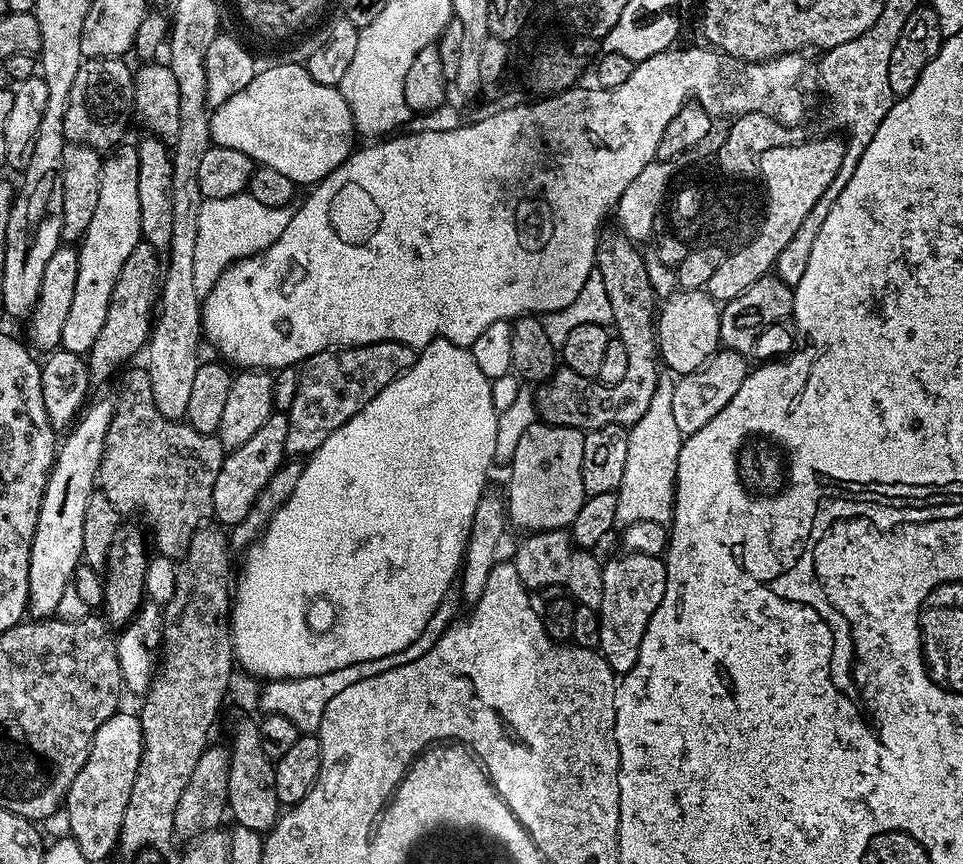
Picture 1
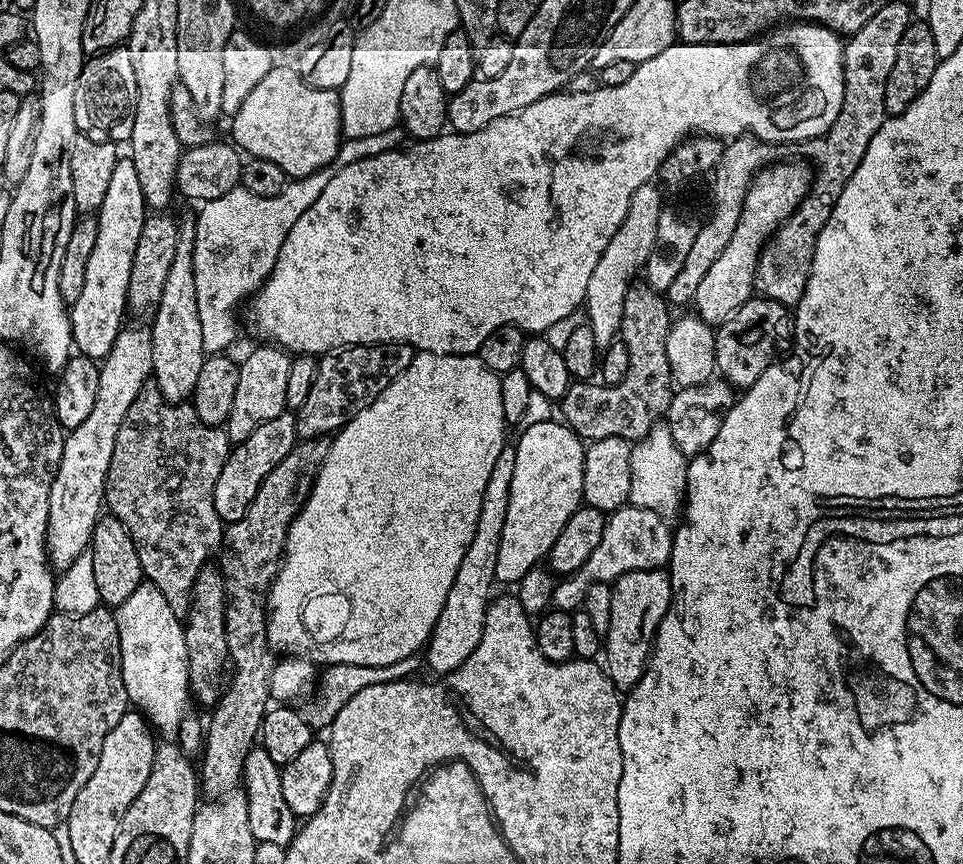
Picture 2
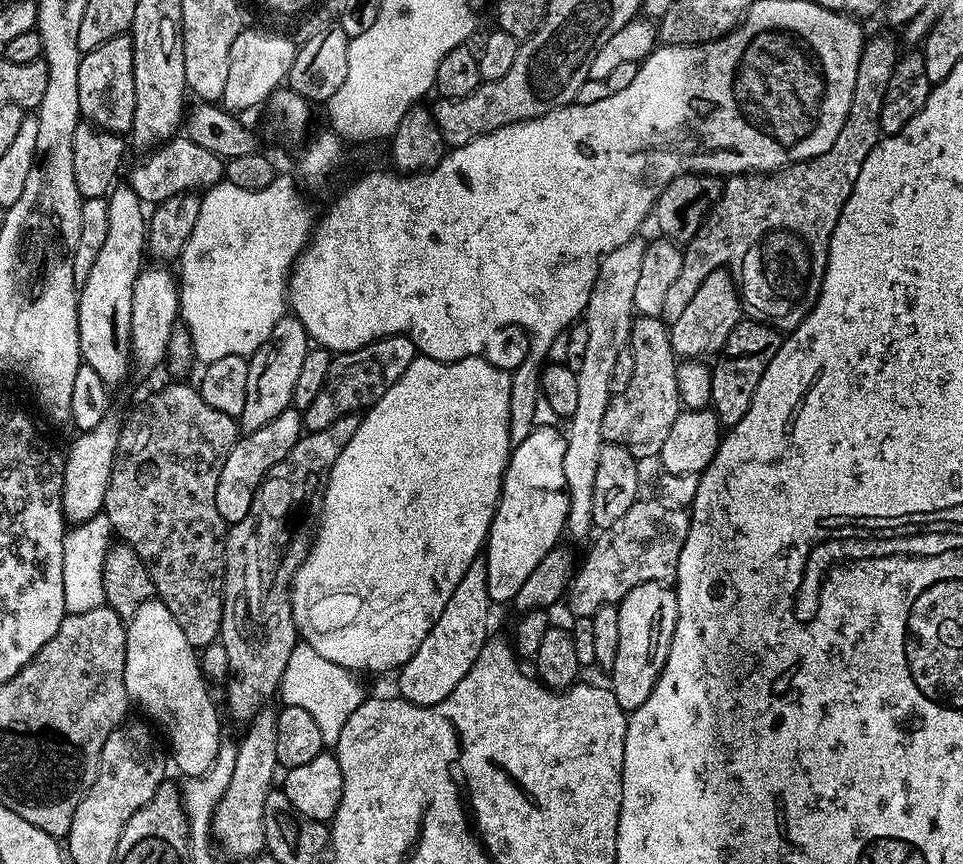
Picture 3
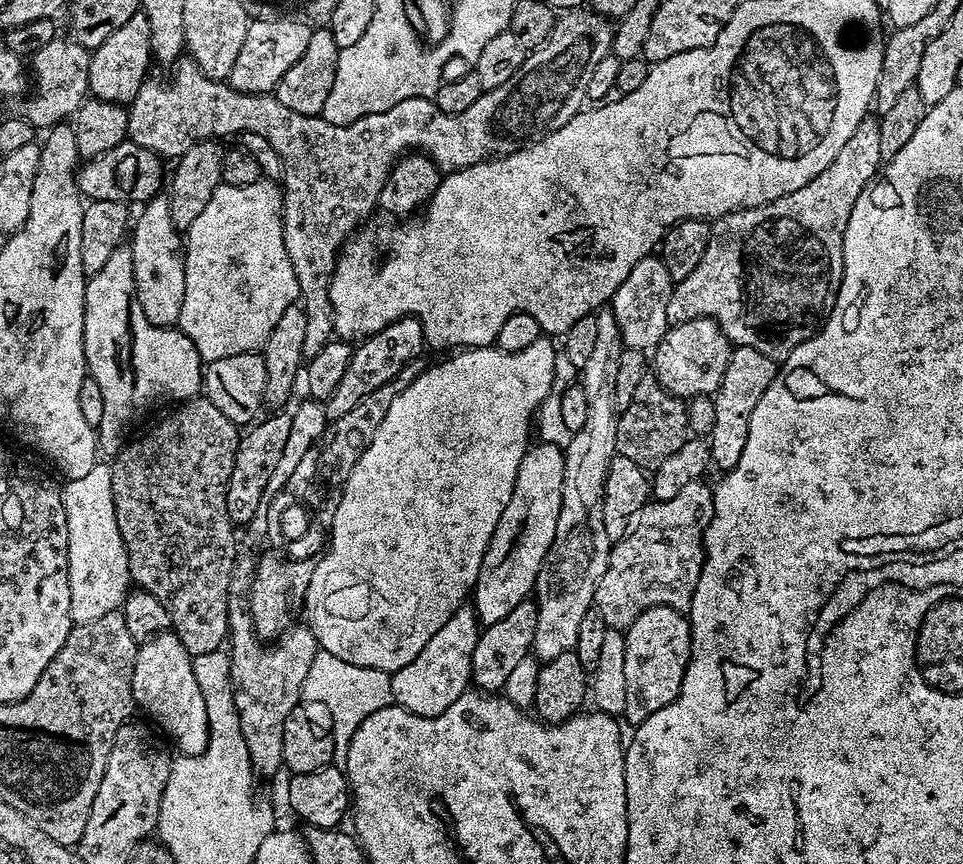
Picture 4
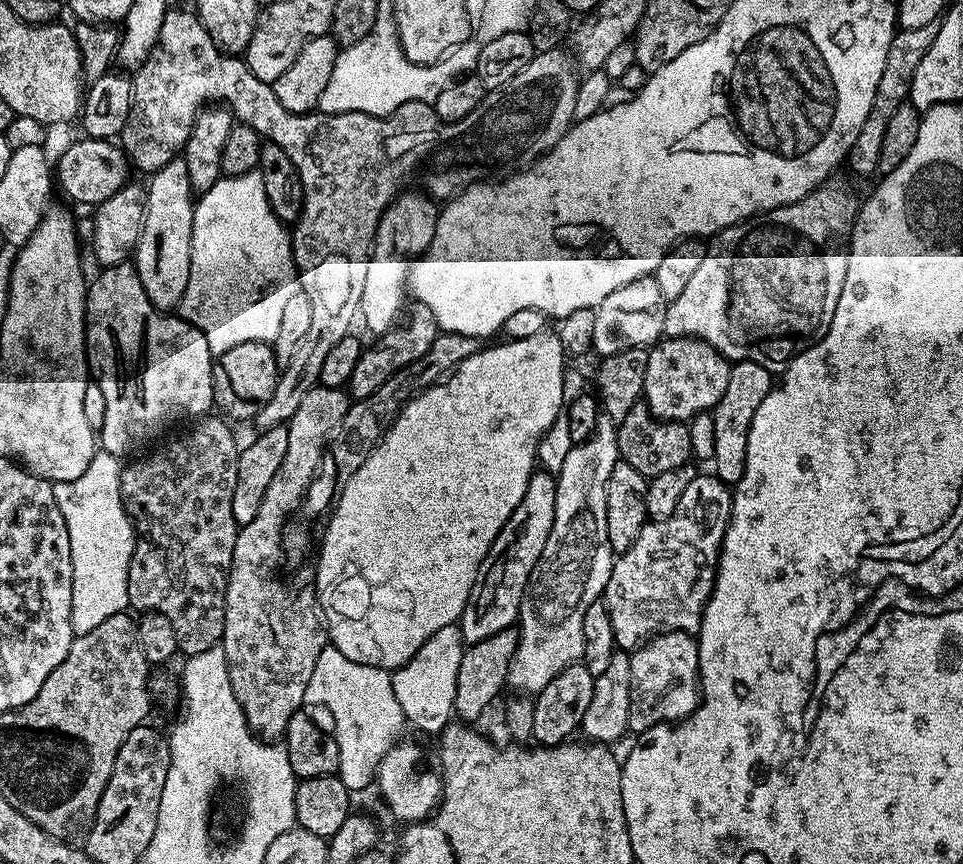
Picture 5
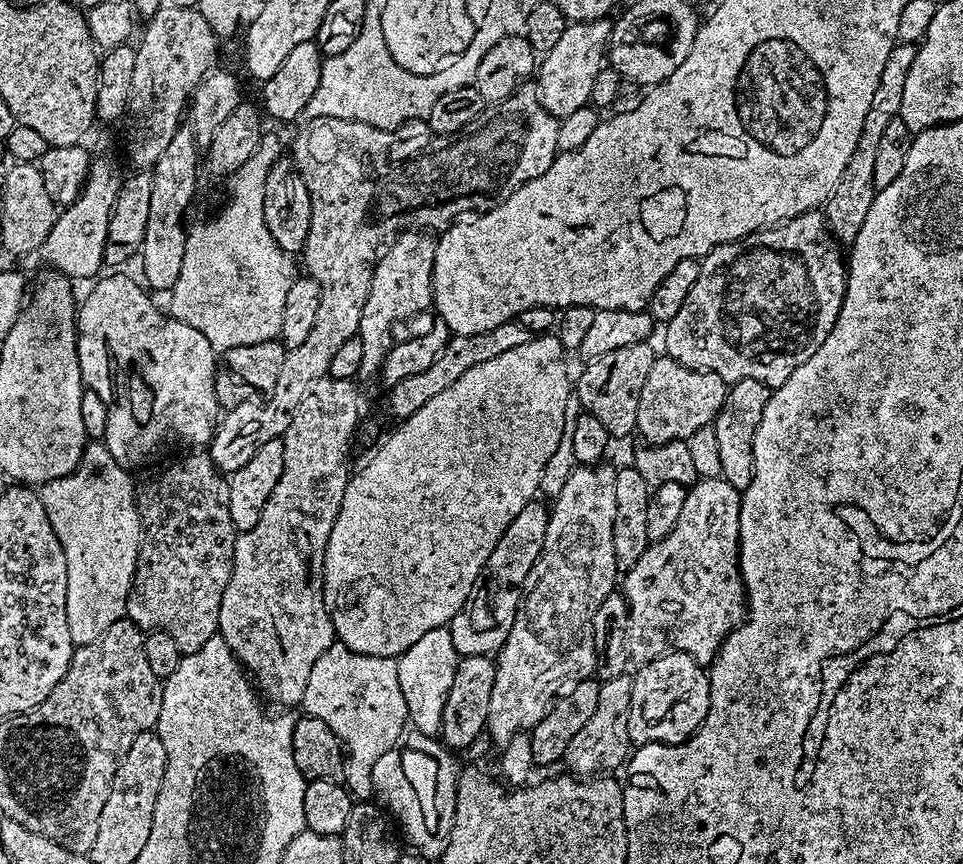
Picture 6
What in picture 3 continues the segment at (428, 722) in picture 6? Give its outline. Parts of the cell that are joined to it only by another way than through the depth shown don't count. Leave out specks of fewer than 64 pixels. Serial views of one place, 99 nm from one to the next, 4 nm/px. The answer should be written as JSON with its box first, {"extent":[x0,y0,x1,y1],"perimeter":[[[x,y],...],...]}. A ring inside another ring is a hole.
{"extent":[399,556,490,705],"perimeter":[[[482,556],[470,564],[458,587],[443,608],[438,622],[422,640],[422,645],[399,669],[399,695],[414,705],[436,705],[454,691],[466,676],[489,639],[490,610],[489,586],[486,581],[486,562]]]}

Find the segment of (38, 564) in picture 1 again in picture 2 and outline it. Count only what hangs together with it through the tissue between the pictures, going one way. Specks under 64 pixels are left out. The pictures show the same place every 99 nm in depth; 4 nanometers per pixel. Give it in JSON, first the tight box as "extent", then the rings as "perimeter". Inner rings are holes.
{"extent":[48,323,153,573],"perimeter":[[[147,323],[130,324],[121,327],[110,354],[99,361],[98,395],[89,417],[64,438],[62,462],[50,486],[48,515],[48,563],[57,573],[65,572],[74,558],[85,555],[92,543],[94,526],[105,507],[104,479],[110,466],[110,454],[114,454],[114,438],[118,438],[126,410],[130,410],[134,398],[138,398],[144,385],[153,379],[152,329]]]}

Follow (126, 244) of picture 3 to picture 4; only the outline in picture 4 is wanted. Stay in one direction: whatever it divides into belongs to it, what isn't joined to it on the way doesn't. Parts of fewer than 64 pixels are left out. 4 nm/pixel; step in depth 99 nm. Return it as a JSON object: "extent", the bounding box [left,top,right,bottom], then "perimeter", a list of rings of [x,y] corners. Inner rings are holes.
{"extent":[84,246,202,458],"perimeter":[[[122,246],[110,254],[102,270],[91,273],[84,286],[84,353],[88,363],[88,376],[98,382],[102,390],[102,422],[98,425],[98,448],[108,458],[115,457],[124,447],[129,435],[128,427],[132,419],[147,406],[151,400],[169,392],[183,402],[195,397],[202,388],[202,361],[191,337],[181,335],[180,344],[168,341],[167,331],[153,326],[144,317],[140,300],[136,296],[136,278],[134,276],[134,258],[131,247]]]}

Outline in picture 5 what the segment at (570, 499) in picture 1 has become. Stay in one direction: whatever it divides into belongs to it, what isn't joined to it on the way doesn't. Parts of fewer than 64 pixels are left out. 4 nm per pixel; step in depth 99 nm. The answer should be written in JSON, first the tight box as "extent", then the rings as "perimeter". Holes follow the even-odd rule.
{"extent":[458,470,556,645],"perimeter":[[[545,470],[533,471],[522,502],[514,506],[514,514],[510,514],[506,526],[502,526],[498,538],[494,538],[470,590],[470,598],[458,621],[465,645],[482,642],[490,638],[490,634],[498,634],[498,630],[517,623],[530,570],[534,570],[540,560],[542,546],[546,546],[546,538],[550,538],[550,526],[554,526],[555,501],[556,476]]]}

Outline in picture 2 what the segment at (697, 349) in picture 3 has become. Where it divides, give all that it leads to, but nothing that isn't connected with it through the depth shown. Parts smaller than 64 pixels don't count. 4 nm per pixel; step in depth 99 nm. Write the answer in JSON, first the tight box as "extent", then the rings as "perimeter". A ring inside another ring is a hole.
{"extent":[694,160,813,326],"perimeter":[[[788,160],[785,164],[769,163],[755,173],[754,179],[747,185],[744,194],[744,207],[736,228],[730,234],[730,242],[710,262],[694,301],[695,315],[713,326],[724,324],[747,300],[753,299],[756,282],[756,267],[760,261],[760,252],[768,243],[769,236],[783,224],[784,220],[798,207],[804,196],[812,188],[813,169],[800,160]]]}

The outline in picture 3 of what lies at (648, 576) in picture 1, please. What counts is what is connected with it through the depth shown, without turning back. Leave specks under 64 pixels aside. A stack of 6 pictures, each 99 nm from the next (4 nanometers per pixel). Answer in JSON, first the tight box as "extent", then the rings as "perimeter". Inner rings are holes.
{"extent":[610,582,678,714],"perimeter":[[[642,582],[642,586],[634,586],[626,598],[622,598],[618,605],[618,648],[614,657],[614,664],[610,669],[612,681],[610,687],[618,706],[626,714],[631,714],[650,698],[650,690],[658,682],[662,674],[662,666],[666,666],[666,654],[670,654],[670,642],[674,638],[674,626],[678,618],[678,602],[675,591],[668,584],[658,582]]]}

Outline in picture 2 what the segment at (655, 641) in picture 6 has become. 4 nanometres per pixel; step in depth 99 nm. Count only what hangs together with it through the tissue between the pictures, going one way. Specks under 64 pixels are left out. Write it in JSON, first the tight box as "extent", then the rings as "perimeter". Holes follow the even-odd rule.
{"extent":[551,506,674,614],"perimeter":[[[625,506],[617,512],[611,513],[606,519],[602,557],[604,556],[604,574],[595,568],[595,563],[589,562],[584,567],[563,577],[555,585],[552,592],[551,607],[557,612],[569,614],[577,611],[588,597],[588,588],[603,579],[615,582],[622,574],[630,574],[634,570],[650,570],[651,568],[664,568],[672,558],[672,538],[674,532],[669,521],[658,518],[654,510],[642,510]]]}

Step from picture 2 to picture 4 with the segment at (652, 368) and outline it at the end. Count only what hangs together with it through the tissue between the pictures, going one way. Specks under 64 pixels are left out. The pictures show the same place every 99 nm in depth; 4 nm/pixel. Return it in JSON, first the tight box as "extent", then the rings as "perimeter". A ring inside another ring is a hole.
{"extent":[616,374,689,470],"perimeter":[[[646,374],[634,390],[630,406],[626,406],[616,417],[616,450],[619,455],[630,458],[638,467],[645,470],[655,469],[678,446],[689,439],[688,406],[681,397],[670,394],[658,381],[655,375]]]}

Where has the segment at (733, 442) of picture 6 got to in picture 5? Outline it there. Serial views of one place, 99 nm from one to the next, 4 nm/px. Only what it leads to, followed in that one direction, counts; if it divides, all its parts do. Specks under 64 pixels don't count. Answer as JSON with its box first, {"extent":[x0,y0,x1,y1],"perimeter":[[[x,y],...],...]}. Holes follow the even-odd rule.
{"extent":[710,360,774,486],"perimeter":[[[737,360],[728,369],[726,394],[712,412],[714,418],[714,454],[710,461],[714,466],[714,474],[723,484],[734,486],[742,478],[746,470],[746,446],[750,438],[750,426],[758,406],[766,398],[766,394],[774,387],[773,373],[765,365],[749,360]]]}

